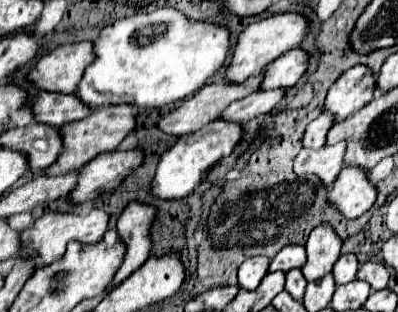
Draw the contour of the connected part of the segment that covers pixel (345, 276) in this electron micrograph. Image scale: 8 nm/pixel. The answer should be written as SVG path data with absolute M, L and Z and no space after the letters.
M348 253L336 261L336 265L332 269L332 277L334 277L336 285L344 285L344 283L350 283L356 279L356 271L358 271L358 259L356 259L356 255Z

